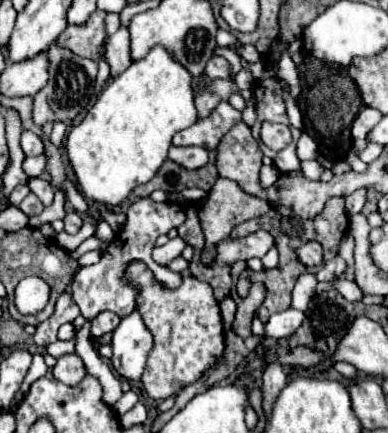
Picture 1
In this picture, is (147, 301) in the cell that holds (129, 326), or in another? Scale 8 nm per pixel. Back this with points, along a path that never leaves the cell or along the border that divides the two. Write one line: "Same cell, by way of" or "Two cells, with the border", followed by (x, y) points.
Two cells, with the border (135, 310), (142, 316), (144, 325), (146, 325), (153, 337), (153, 347), (148, 355), (141, 381)

